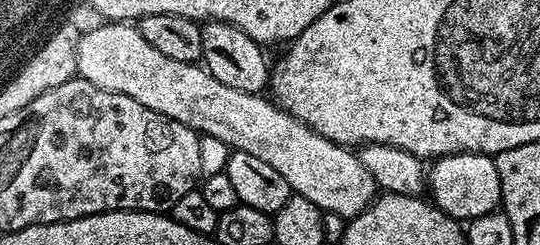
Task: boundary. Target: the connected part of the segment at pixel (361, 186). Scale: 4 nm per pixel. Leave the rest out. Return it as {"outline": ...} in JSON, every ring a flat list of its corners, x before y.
{"outline":[[104,21,99,25,80,36,76,49,79,78,98,85,98,89,134,97,146,109,182,121,182,125,201,136,209,135,232,151,251,153,266,161,266,165,274,165,293,193,314,201,323,212,338,213,347,221,361,215,376,198,374,177,370,177,355,150,314,133,314,129,295,119,289,111,280,110,263,94,242,93,242,89,222,85,199,62,174,61,174,57,158,53,142,37,139,26,124,21]]}

